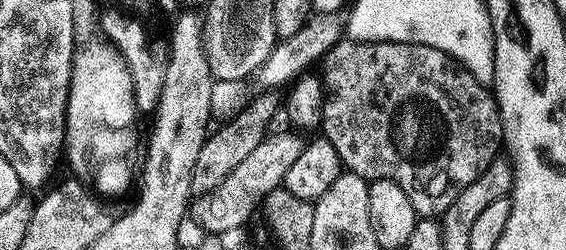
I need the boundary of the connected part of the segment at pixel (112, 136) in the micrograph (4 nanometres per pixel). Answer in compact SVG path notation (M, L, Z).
M100 39L100 41L90 41L88 40L85 44L85 51L80 55L76 55L75 63L71 69L71 90L67 93L67 101L65 106L65 134L64 134L64 144L65 149L67 145L67 157L71 160L71 165L76 169L78 176L83 179L88 179L87 177L92 177L95 180L95 185L93 184L93 189L96 194L104 195L103 193L108 193L109 196L115 197L118 193L123 193L131 185L131 172L135 169L135 156L140 156L141 153L141 137L135 134L135 129L131 126L131 108L134 106L134 98L131 94L133 82L131 80L130 70L127 68L127 63L122 58L122 54L118 49L115 48L114 44L108 43L106 40Z

